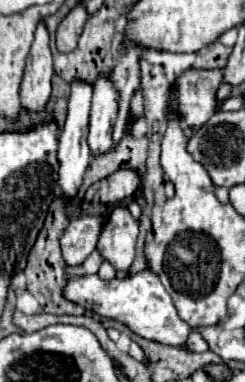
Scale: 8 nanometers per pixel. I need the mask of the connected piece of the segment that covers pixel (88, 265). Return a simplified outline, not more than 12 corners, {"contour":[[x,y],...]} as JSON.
{"contour":[[95,249],[79,267],[67,267],[65,273],[97,273],[103,255]]}

